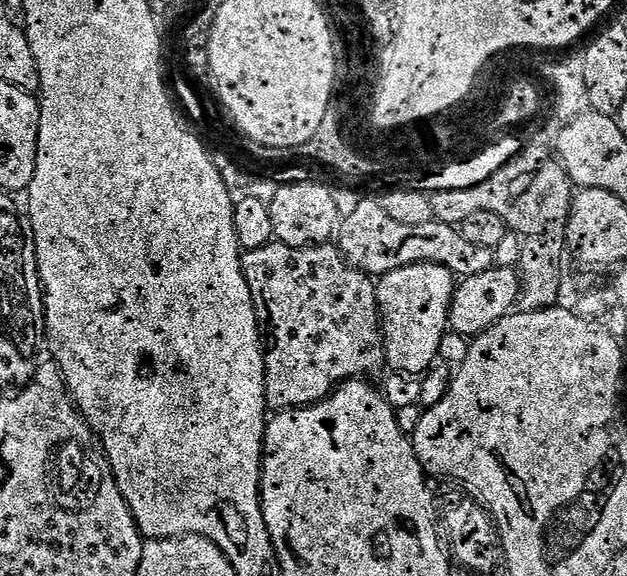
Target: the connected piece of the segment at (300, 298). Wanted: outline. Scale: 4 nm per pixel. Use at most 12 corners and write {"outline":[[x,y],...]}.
{"outline":[[271,241],[242,269],[273,412],[385,370],[372,275]]}

